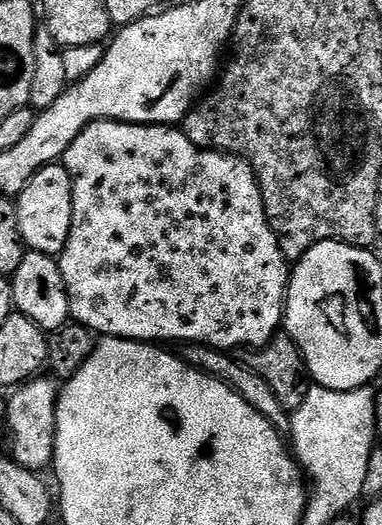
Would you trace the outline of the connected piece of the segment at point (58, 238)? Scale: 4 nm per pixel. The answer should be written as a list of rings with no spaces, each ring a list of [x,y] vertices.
[[[61,162],[50,163],[16,196],[20,217],[20,237],[31,251],[45,255],[61,256],[68,245],[68,233],[72,229],[72,177]]]

